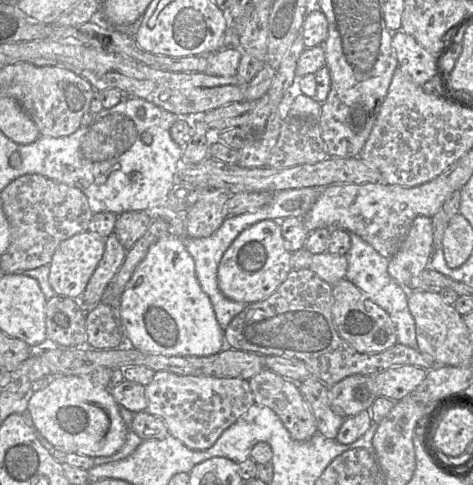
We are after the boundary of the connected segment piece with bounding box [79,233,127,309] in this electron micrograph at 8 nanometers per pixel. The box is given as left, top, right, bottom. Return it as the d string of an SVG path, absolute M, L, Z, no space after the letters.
M112 233L105 239L104 254L79 298L81 304L89 309L101 302L103 294L122 266L127 250Z

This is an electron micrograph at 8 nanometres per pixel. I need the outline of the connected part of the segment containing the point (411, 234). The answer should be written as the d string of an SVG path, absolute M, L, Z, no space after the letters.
M416 217L398 252L390 259L388 272L400 285L409 281L429 267L434 252L432 219Z

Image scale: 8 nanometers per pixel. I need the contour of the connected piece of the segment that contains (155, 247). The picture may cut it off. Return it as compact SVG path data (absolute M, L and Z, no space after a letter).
M170 231L151 245L137 265L121 295L121 322L124 342L147 353L166 356L210 356L226 346L224 330L217 322L209 296L203 291L195 273L195 262L182 238Z

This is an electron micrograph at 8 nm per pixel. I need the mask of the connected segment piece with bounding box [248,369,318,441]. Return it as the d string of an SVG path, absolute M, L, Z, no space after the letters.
M269 369L248 381L254 403L272 409L294 440L306 441L318 432L314 415L297 383Z

